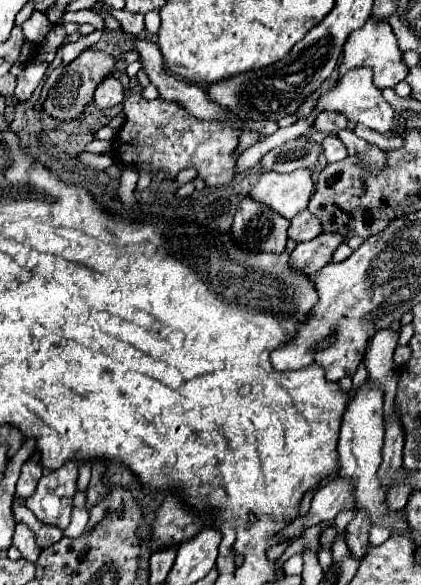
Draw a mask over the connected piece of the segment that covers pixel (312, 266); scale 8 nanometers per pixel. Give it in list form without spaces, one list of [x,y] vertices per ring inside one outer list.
[[[321,233],[319,237],[295,247],[295,251],[291,253],[291,265],[307,275],[317,275],[327,263],[331,263],[331,257],[341,243],[343,237],[339,237],[337,233]]]

